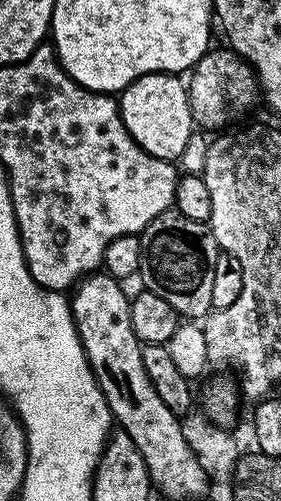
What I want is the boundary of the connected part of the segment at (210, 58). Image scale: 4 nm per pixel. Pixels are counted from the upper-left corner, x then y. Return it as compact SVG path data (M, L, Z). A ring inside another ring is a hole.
M213 47L202 55L192 67L187 84L192 122L203 131L219 131L230 126L229 123L243 116L259 99L255 71L229 47Z

